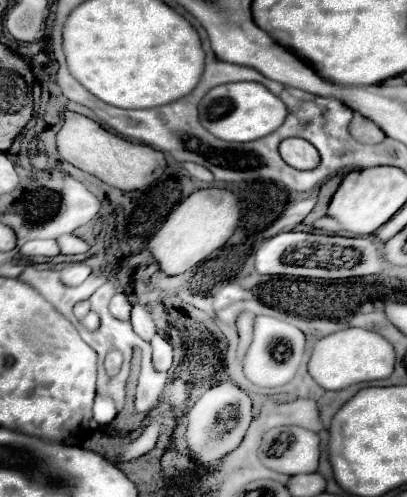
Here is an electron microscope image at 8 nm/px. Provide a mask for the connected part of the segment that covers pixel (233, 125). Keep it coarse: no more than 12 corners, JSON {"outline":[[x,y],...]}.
{"outline":[[262,83],[210,89],[200,123],[222,141],[254,141],[284,123]]}

